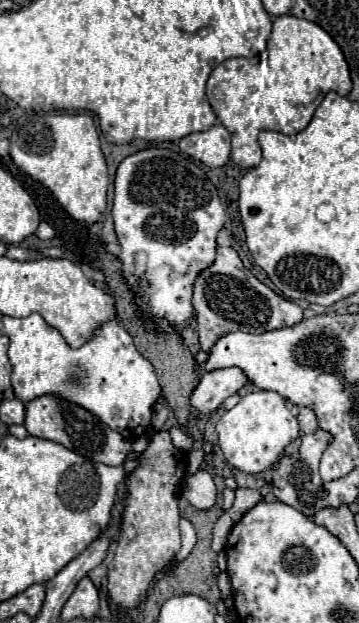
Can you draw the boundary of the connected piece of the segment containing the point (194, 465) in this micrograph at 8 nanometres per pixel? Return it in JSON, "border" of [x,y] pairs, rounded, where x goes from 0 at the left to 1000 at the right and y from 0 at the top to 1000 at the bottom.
{"border":[[[532,722],[526,726],[526,751],[521,751],[521,758],[543,761],[560,751],[565,735],[571,735],[571,722]]]}

